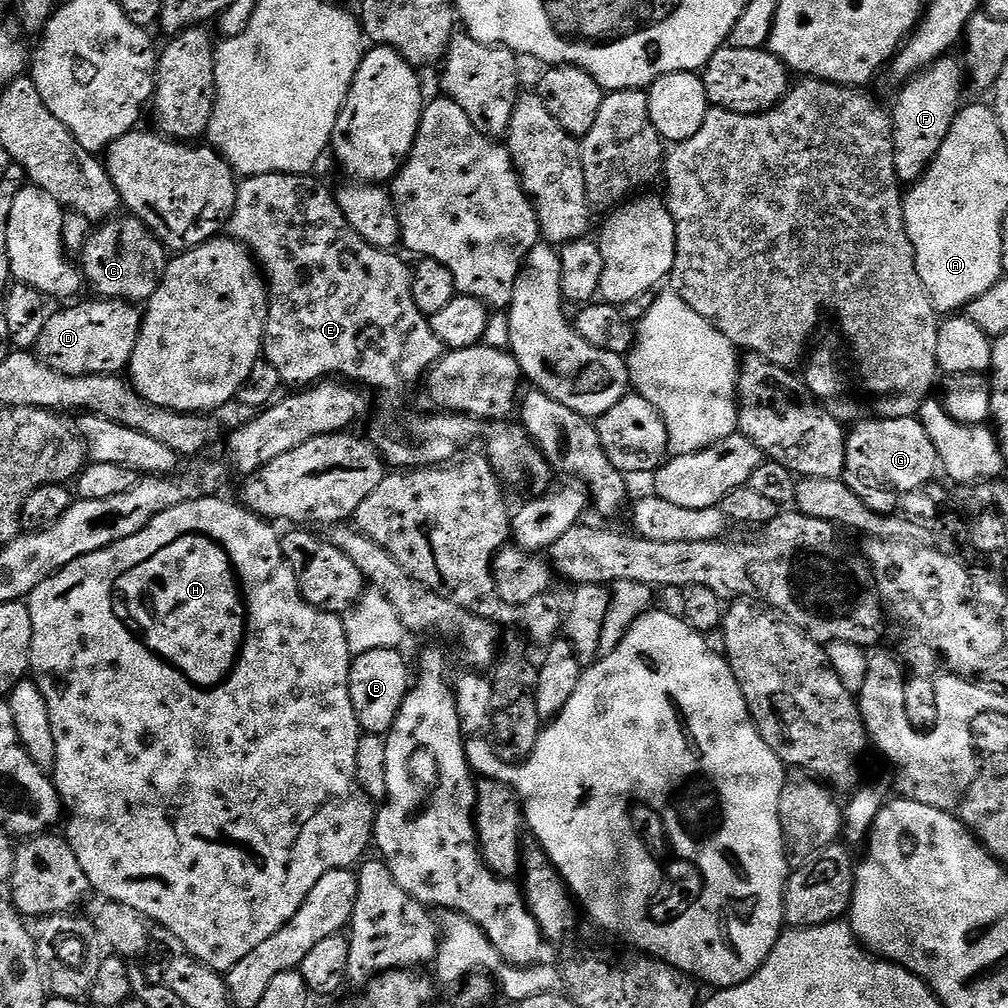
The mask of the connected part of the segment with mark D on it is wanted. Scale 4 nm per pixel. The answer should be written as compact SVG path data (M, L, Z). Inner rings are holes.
M96 298L93 301L93 304L73 303L61 307L64 308L61 312L53 311L49 315L34 351L46 366L58 370L58 374L115 376L127 369L138 342L141 309L126 300Z

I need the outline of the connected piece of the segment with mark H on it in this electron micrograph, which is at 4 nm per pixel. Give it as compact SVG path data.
M204 494L195 500L188 500L185 504L174 506L158 518L154 518L138 534L130 538L122 538L122 542L114 542L109 548L98 550L94 554L86 554L70 566L58 570L50 578L46 578L26 598L30 618L32 619L32 649L28 655L28 666L31 679L35 680L38 690L42 690L42 698L46 698L46 707L50 709L50 726L54 726L54 750L56 751L56 767L54 769L54 783L60 791L63 807L66 809L66 824L68 820L68 832L66 839L69 846L78 854L78 862L86 873L92 892L101 892L105 901L120 903L122 906L132 907L145 921L153 925L161 924L182 947L189 957L199 961L213 971L226 974L250 954L250 950L262 946L270 934L278 934L294 914L306 902L306 894L314 890L318 878L322 874L330 874L330 870L339 868L352 868L359 865L365 859L364 851L370 848L374 840L374 825L377 809L374 802L362 790L358 782L358 742L361 738L360 723L354 714L354 702L350 702L350 670L354 659L350 646L346 642L346 630L344 621L335 612L324 612L320 608L310 606L300 593L298 582L294 578L294 570L290 570L290 562L282 554L280 545L281 533L275 532L273 525L263 516L248 511L243 503L231 504L228 500L219 500L219 495Z

